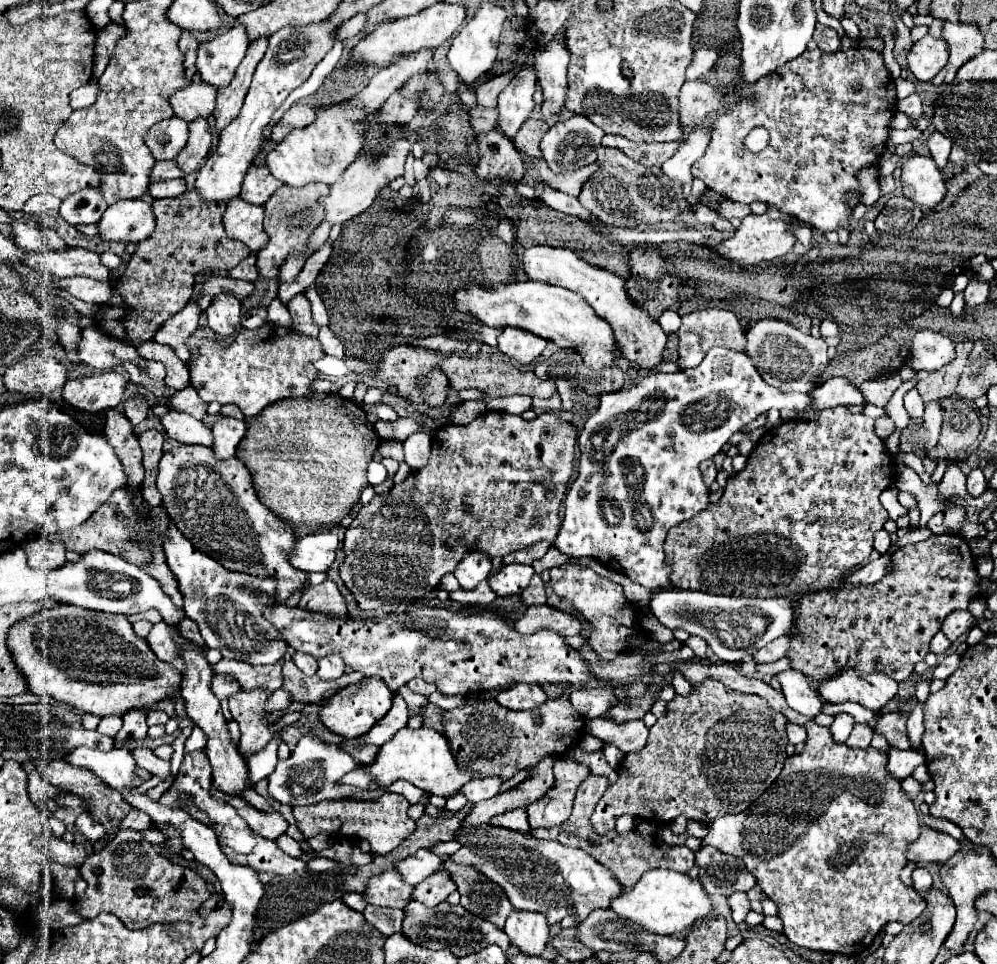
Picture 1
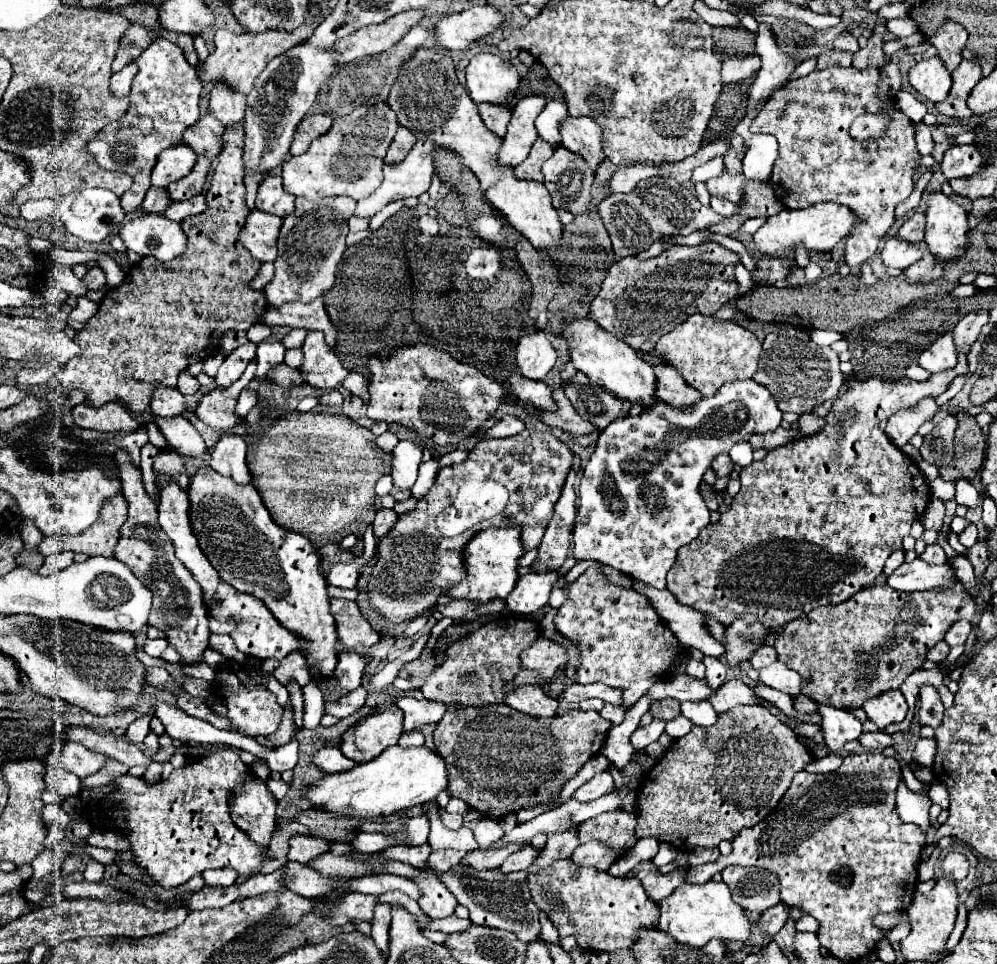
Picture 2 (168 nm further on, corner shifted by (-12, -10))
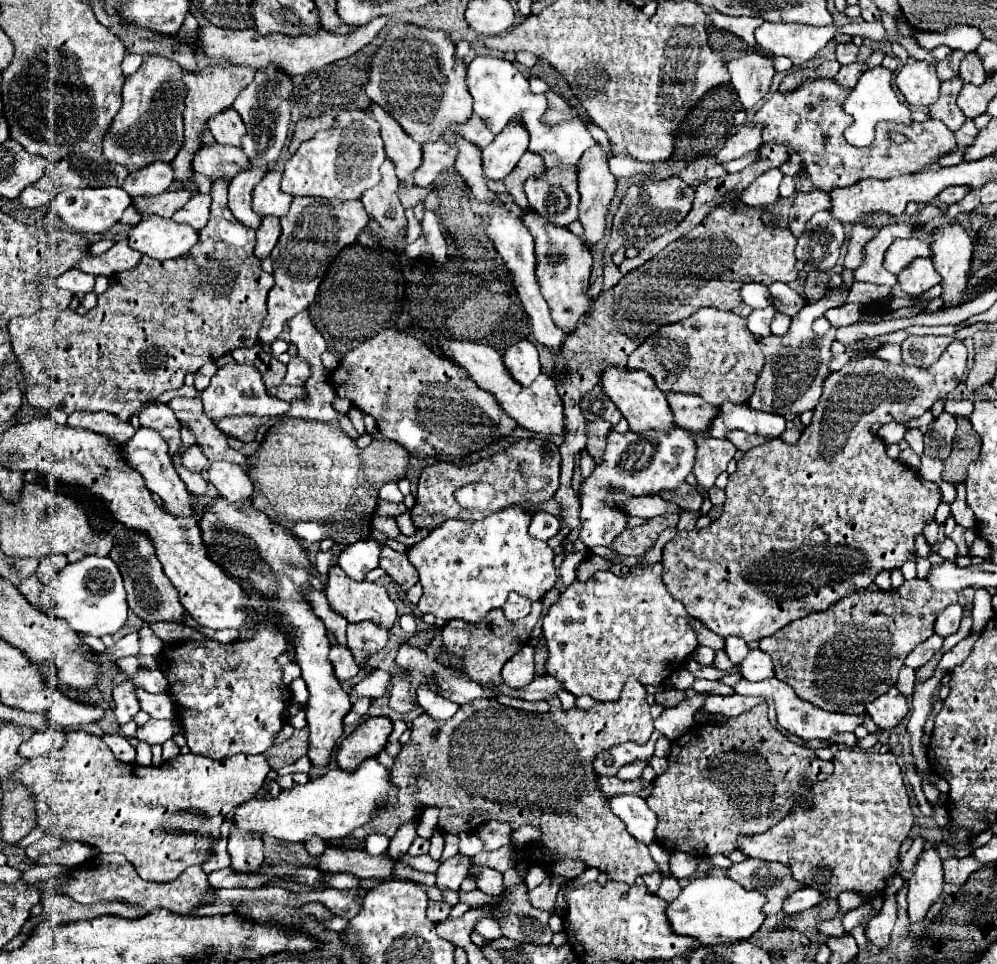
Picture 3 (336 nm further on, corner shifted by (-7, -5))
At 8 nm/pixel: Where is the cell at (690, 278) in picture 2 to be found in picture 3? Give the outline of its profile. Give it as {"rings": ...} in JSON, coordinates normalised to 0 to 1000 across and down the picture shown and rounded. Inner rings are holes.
{"rings":[[[729,210],[725,214],[719,214],[711,224],[707,224],[703,232],[691,239],[691,243],[673,251],[667,259],[663,259],[657,268],[647,272],[643,278],[625,286],[619,297],[595,309],[589,330],[585,330],[585,334],[581,336],[581,342],[571,346],[567,353],[567,363],[563,363],[563,367],[567,367],[571,376],[571,384],[559,396],[559,405],[567,419],[567,442],[571,442],[571,450],[567,450],[567,461],[561,465],[563,467],[563,504],[557,510],[557,519],[565,523],[567,546],[571,548],[581,546],[581,517],[573,506],[577,467],[587,467],[587,459],[589,459],[589,436],[583,427],[581,417],[587,413],[587,409],[591,409],[591,405],[595,405],[595,400],[603,398],[603,388],[607,386],[607,382],[611,380],[625,382],[631,367],[647,351],[651,351],[655,342],[661,342],[661,338],[691,330],[701,320],[719,320],[727,324],[739,320],[743,315],[741,301],[749,293],[759,293],[765,297],[771,297],[775,293],[787,293],[787,295],[797,293],[799,290],[799,280],[797,280],[799,270],[795,263],[797,251],[799,247],[793,243],[791,237],[783,237],[779,230],[775,230],[775,220],[771,216],[749,214],[745,210]]]}

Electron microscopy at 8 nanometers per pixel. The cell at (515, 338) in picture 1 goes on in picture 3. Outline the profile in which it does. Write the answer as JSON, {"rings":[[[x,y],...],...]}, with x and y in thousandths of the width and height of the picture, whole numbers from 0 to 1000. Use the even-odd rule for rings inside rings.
{"rings":[[[523,353],[511,359],[505,367],[505,378],[513,388],[513,392],[523,400],[531,400],[543,386],[539,361],[531,353]]]}

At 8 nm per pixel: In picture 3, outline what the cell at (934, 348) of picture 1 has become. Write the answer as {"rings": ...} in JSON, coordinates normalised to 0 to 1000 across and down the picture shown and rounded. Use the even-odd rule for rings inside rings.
{"rings":[[[910,349],[904,355],[906,376],[928,382],[936,378],[954,355],[952,349]]]}

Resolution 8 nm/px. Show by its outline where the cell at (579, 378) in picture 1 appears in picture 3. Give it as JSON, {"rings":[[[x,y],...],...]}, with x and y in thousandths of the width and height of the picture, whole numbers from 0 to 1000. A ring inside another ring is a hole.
{"rings":[[[597,400],[597,405],[591,407],[583,415],[583,425],[591,438],[605,434],[605,436],[611,436],[613,440],[619,440],[625,434],[623,427],[619,425],[619,421],[615,419],[615,415],[605,407],[603,400]]]}

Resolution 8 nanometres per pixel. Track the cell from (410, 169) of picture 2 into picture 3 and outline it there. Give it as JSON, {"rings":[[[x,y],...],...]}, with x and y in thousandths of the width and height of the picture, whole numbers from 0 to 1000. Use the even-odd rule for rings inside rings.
{"rings":[[[444,145],[430,147],[424,151],[424,172],[416,180],[418,193],[430,193],[444,176],[450,176],[458,164],[458,151]]]}

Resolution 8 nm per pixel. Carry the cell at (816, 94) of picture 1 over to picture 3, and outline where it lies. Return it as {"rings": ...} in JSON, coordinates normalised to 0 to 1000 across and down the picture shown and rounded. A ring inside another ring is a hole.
{"rings":[[[836,83],[807,85],[795,98],[785,100],[781,95],[777,95],[755,120],[755,127],[767,127],[767,147],[775,147],[775,145],[785,147],[791,151],[791,158],[801,158],[805,162],[805,166],[807,166],[805,176],[811,180],[811,185],[819,197],[834,199],[838,195],[856,193],[868,185],[890,187],[890,185],[904,183],[904,180],[918,180],[922,176],[928,176],[932,170],[936,170],[938,166],[942,166],[944,162],[948,162],[950,158],[954,158],[958,154],[956,137],[952,133],[948,133],[946,127],[940,127],[940,124],[928,124],[928,129],[898,129],[885,126],[878,133],[876,149],[868,151],[868,154],[858,154],[858,151],[850,149],[850,145],[846,143],[848,133],[854,130],[854,120],[850,120],[846,116],[846,102],[850,98],[852,98],[852,93],[848,93],[846,89],[842,89]],[[892,135],[904,135],[908,141],[912,141],[912,147],[906,147],[906,149],[892,147]]]}

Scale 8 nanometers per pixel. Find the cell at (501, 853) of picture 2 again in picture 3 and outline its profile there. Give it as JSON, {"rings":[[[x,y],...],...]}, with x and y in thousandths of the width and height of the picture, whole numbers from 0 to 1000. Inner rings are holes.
{"rings":[[[464,886],[444,892],[438,902],[436,919],[440,923],[460,923],[462,915],[468,911],[468,900],[470,900],[470,890]]]}

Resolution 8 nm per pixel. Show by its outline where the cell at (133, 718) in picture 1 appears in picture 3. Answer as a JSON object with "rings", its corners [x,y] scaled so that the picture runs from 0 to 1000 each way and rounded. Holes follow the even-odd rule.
{"rings":[[[139,770],[136,775],[136,791],[142,795],[151,795],[151,774],[147,770]]]}

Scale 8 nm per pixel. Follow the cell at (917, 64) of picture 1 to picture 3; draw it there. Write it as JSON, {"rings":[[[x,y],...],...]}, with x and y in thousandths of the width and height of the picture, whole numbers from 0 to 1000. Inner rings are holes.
{"rings":[[[916,64],[908,66],[898,81],[900,91],[908,100],[910,108],[920,112],[930,112],[940,106],[942,98],[942,81],[938,77],[938,68],[930,64]]]}

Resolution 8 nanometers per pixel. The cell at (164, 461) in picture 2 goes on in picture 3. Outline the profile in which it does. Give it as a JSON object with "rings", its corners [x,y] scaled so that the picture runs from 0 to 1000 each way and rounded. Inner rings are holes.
{"rings":[[[196,461],[194,465],[190,465],[190,467],[184,471],[184,481],[186,481],[186,485],[192,488],[192,490],[204,490],[206,483],[208,483],[204,467],[202,467],[198,461]]]}

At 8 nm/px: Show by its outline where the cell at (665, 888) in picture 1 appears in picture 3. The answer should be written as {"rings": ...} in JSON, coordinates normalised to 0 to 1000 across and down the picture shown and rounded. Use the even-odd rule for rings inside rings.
{"rings":[[[695,911],[681,927],[679,934],[675,934],[669,940],[669,952],[675,961],[675,965],[683,971],[699,973],[707,979],[721,979],[721,977],[739,977],[749,975],[753,969],[757,969],[765,954],[765,938],[767,929],[759,923],[747,923],[743,917],[735,915],[733,911]]]}

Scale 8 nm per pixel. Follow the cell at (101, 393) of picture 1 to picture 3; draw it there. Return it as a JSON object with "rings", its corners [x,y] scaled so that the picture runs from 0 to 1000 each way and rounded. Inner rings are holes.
{"rings":[[[105,427],[71,429],[67,440],[71,444],[83,444],[101,450],[109,454],[109,459],[117,459],[117,461],[125,461],[135,450],[135,444],[129,438],[121,438],[119,434],[113,434],[113,429],[105,429]]]}

